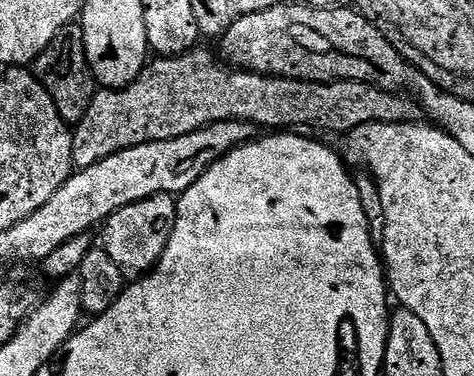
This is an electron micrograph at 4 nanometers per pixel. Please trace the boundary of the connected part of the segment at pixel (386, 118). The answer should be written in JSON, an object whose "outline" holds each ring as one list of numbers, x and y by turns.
{"outline":[[194,49,183,53,182,55,171,55,168,57,157,57,152,60,141,71,140,77,134,83,128,83,126,87,120,89,101,89,90,102,90,108,87,109,86,115,76,124,73,131,73,165,74,168,90,167,123,149,131,149,135,145,144,143,154,143,155,141,167,141,168,139,178,139,187,133,195,133,204,127,210,127,212,123,219,121,231,121,232,119,248,119,250,123,258,128,269,127,265,129,309,129,305,127,314,127,317,131,341,131,348,133,359,129,359,125,371,125,372,123,415,123,422,118,423,111,416,99,396,91,384,91,370,83,360,83,359,81,347,81,338,79,336,83,308,83,302,79,284,79,278,75,256,75,254,71,243,71,234,69,226,65,216,54,212,55,209,51]]}

